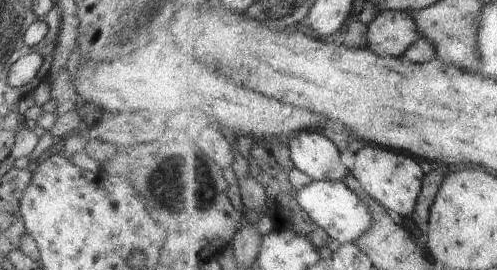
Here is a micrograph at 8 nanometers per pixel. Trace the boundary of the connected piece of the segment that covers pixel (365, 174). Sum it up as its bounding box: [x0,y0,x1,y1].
[352,147,426,218]

